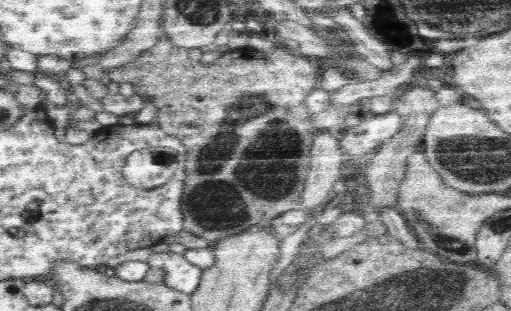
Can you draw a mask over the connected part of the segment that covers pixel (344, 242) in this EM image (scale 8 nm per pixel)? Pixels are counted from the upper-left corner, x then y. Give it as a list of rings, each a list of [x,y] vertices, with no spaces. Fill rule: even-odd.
[[[422,86],[420,88],[412,88],[410,92],[406,92],[400,100],[396,100],[396,106],[394,106],[394,112],[402,118],[402,128],[400,132],[397,132],[392,138],[383,144],[374,154],[364,162],[362,179],[368,182],[370,193],[368,198],[359,203],[358,211],[364,220],[366,220],[366,226],[362,232],[358,234],[347,236],[346,238],[335,238],[332,239],[322,250],[322,256],[326,260],[330,258],[336,258],[338,254],[346,252],[346,250],[352,250],[354,246],[366,242],[368,238],[376,238],[376,236],[382,236],[386,234],[388,229],[386,225],[382,224],[382,220],[378,218],[378,208],[384,208],[384,206],[396,206],[398,200],[399,186],[402,178],[406,174],[406,160],[416,153],[422,145],[423,134],[425,133],[430,115],[440,107],[440,103],[436,97],[435,93],[430,90],[427,86]]]

